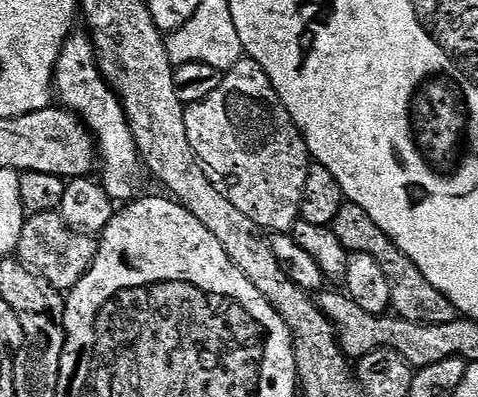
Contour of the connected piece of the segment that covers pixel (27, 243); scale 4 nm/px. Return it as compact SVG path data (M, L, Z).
M49 211L25 220L18 257L29 269L36 270L54 288L71 291L94 263L97 248L97 242L89 234L78 233L68 228L59 212Z

